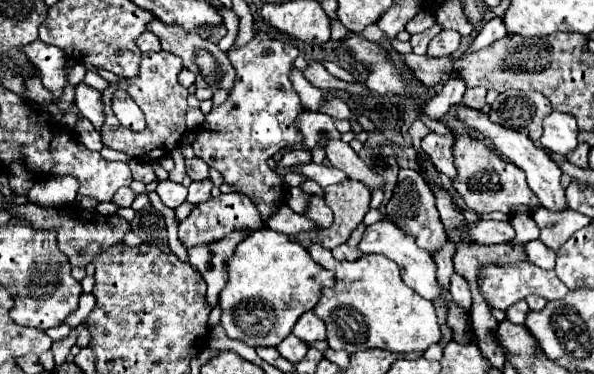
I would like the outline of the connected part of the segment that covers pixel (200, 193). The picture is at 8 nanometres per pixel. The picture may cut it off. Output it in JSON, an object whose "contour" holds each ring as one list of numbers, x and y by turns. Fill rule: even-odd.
{"contour":[[206,179,206,181,198,181,198,183,190,183,188,187,188,203,192,205,198,205,202,201,208,201,210,199,210,191,212,191,212,181]]}

